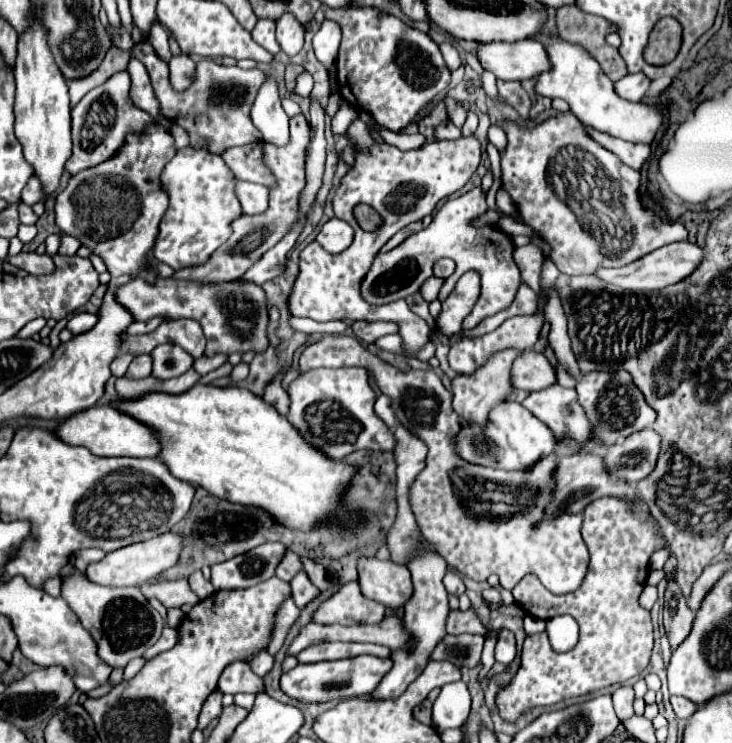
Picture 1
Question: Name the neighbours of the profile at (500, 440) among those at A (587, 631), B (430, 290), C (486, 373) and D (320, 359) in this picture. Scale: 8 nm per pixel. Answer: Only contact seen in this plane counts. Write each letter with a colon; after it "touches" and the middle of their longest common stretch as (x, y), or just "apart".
A: apart
B: apart
C: touches (489, 417)
D: touches (489, 466)

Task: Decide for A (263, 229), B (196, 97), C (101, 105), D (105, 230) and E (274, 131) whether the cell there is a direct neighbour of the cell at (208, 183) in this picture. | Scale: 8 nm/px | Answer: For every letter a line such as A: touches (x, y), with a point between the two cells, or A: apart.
A: touches (215, 250)
B: touches (212, 151)
C: apart
D: touches (168, 196)
E: apart

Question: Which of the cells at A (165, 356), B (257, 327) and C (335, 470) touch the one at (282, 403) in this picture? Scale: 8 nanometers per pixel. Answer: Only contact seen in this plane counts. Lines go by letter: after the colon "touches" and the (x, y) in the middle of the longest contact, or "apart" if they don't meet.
A: apart
B: apart
C: touches (273, 406)

